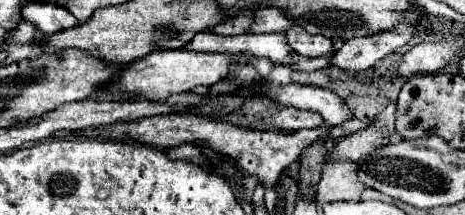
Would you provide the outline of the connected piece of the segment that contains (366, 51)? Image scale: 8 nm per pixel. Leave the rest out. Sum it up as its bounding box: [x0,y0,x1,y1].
[331,23,415,73]

